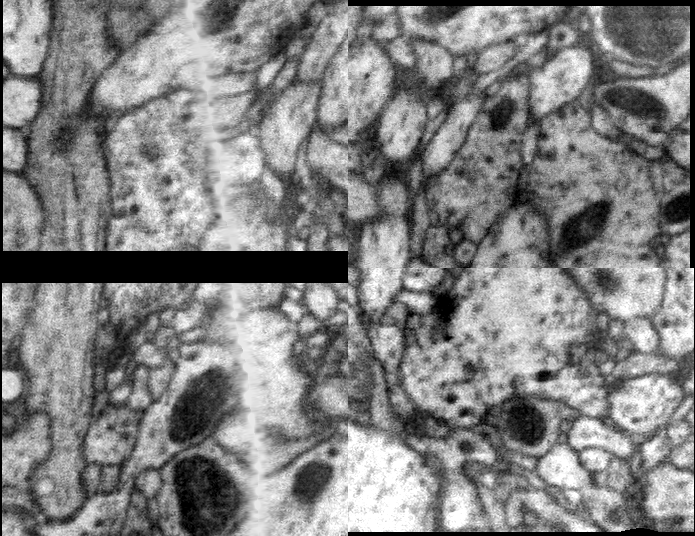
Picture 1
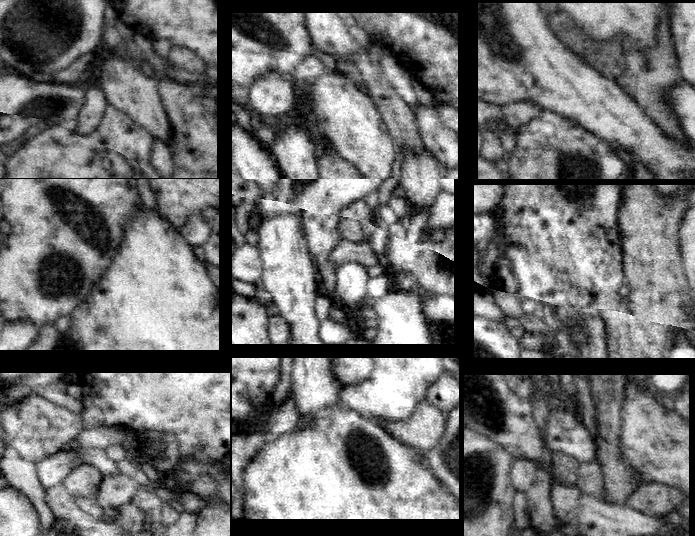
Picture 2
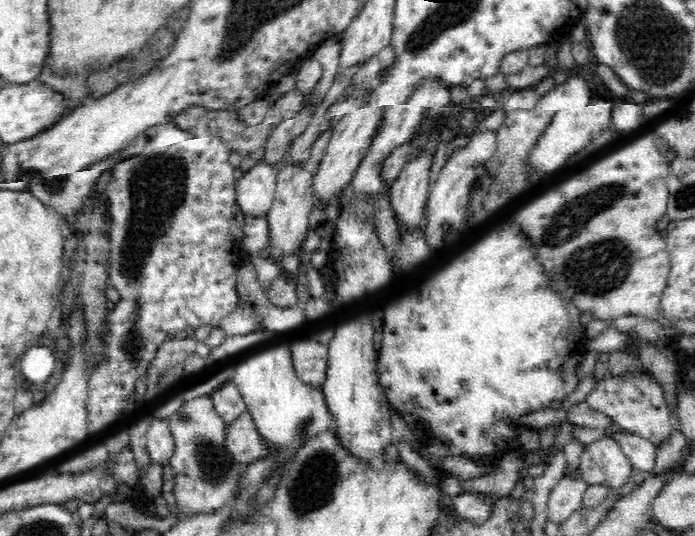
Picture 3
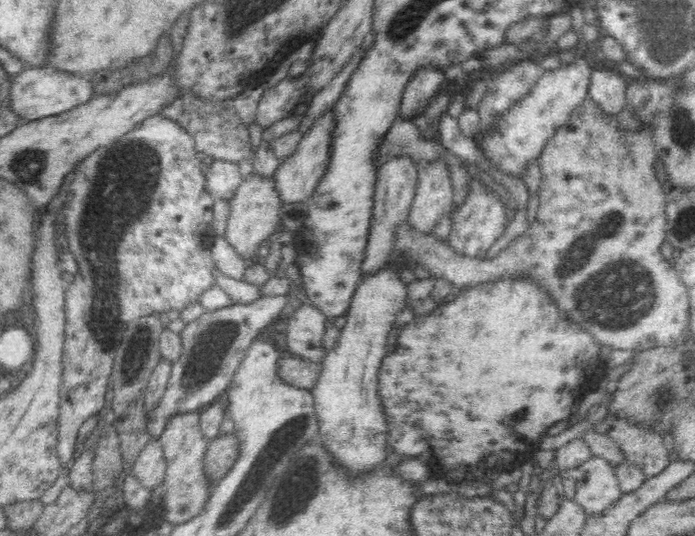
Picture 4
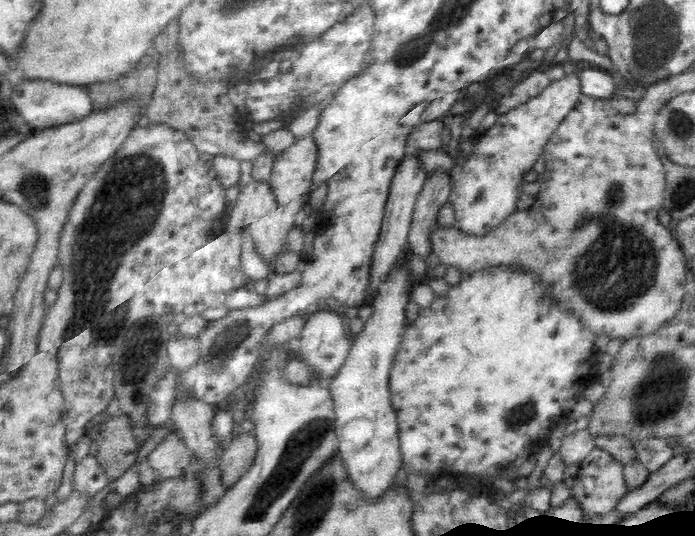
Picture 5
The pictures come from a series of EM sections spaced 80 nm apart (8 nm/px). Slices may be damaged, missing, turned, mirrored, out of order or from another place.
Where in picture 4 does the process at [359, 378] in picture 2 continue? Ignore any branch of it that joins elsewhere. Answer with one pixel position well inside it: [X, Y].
[292, 370]

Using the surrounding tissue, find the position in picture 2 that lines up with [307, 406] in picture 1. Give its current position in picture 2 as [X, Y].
[368, 375]

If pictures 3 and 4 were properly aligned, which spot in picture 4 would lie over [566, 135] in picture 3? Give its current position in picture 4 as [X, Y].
[544, 108]

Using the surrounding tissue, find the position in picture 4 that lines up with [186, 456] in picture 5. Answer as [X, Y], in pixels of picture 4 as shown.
[168, 462]

